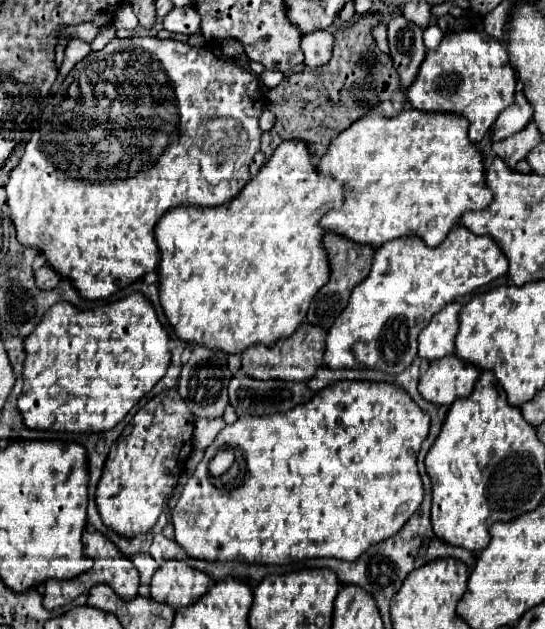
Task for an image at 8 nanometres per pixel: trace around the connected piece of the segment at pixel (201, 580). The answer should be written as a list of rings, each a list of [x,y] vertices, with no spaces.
[[[167,560],[151,580],[151,598],[181,610],[181,606],[197,602],[211,584],[213,580],[205,572],[193,570],[181,560]]]

